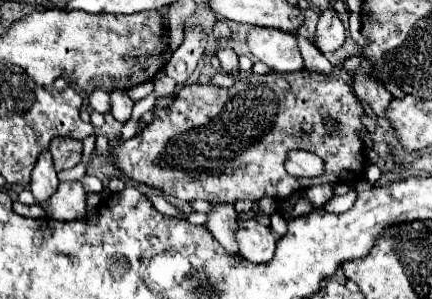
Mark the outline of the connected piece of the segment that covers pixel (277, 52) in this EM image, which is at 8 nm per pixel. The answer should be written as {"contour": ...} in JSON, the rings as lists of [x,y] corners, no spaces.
{"contour":[[[253,27],[247,33],[247,47],[265,65],[277,73],[293,73],[303,69],[303,59],[295,35],[279,29]]]}

